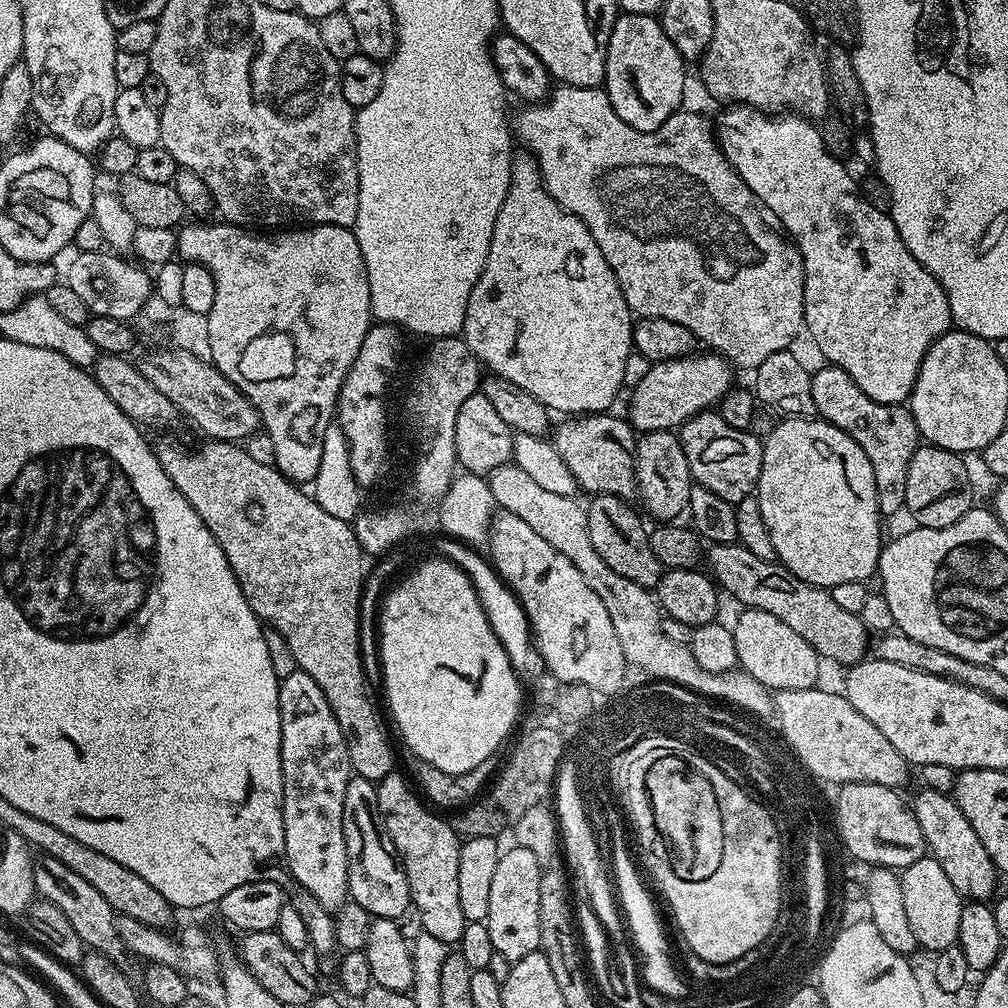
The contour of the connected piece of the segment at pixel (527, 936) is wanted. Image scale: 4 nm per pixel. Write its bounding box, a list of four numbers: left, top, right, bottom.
[486,846,542,962]

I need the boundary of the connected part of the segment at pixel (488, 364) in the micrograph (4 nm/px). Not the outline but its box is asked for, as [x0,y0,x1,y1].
[462,154,634,414]

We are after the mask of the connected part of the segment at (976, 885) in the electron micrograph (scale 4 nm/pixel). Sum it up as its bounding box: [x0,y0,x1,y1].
[910,787,998,902]

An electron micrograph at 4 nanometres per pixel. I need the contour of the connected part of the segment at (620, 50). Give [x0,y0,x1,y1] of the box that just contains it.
[602,12,684,132]

